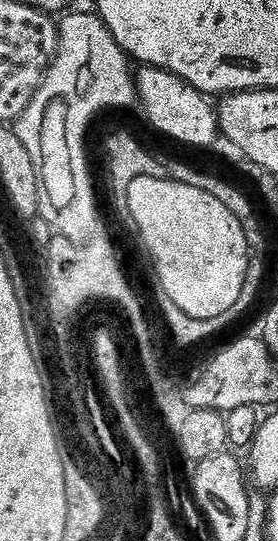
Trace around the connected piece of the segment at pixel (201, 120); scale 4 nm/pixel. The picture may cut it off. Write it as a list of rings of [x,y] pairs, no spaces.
[[[141,68],[134,80],[139,104],[144,104],[144,113],[158,132],[165,133],[184,145],[212,147],[215,144],[218,138],[218,113],[205,94],[164,69]]]

